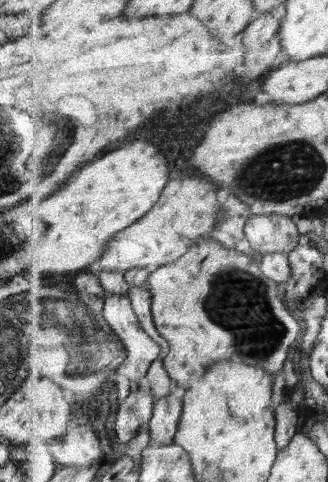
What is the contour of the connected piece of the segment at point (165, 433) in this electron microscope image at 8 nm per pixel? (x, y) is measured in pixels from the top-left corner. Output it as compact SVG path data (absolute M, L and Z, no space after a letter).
M172 394L154 401L154 415L148 426L152 432L153 444L169 444L177 434L177 422L184 409L183 398Z

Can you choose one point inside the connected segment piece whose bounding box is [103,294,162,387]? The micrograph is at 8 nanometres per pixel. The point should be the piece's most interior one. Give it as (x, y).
(142, 350)

